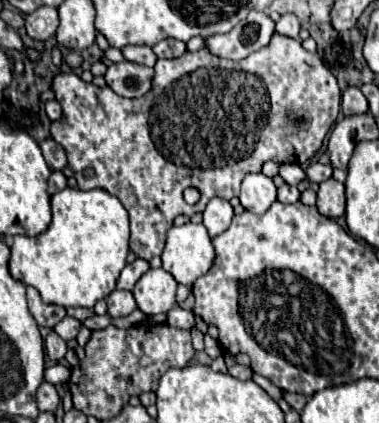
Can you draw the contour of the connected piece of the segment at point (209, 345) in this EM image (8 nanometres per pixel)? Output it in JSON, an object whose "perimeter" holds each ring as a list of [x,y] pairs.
{"perimeter":[[[208,333],[204,334],[204,350],[212,358],[215,359],[222,354],[219,342],[212,339]]]}

